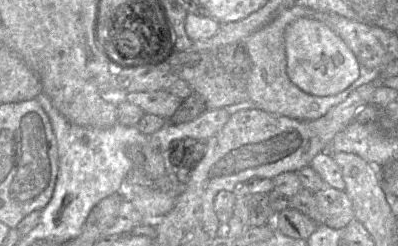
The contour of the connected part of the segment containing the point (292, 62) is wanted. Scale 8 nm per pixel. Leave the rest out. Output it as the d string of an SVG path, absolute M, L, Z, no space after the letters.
M301 17L285 31L287 75L301 90L317 95L336 95L351 86L360 76L360 63L343 39L324 23Z

